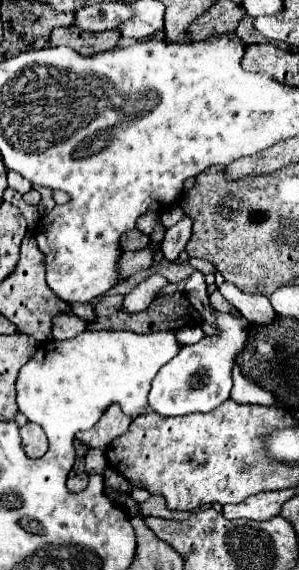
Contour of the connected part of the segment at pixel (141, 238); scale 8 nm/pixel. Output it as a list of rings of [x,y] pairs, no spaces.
[[[137,228],[131,230],[129,234],[125,234],[125,236],[121,238],[121,250],[123,250],[123,252],[127,252],[127,250],[135,252],[137,248],[145,248],[145,246],[147,246],[147,236],[145,236],[145,234],[139,234]]]

